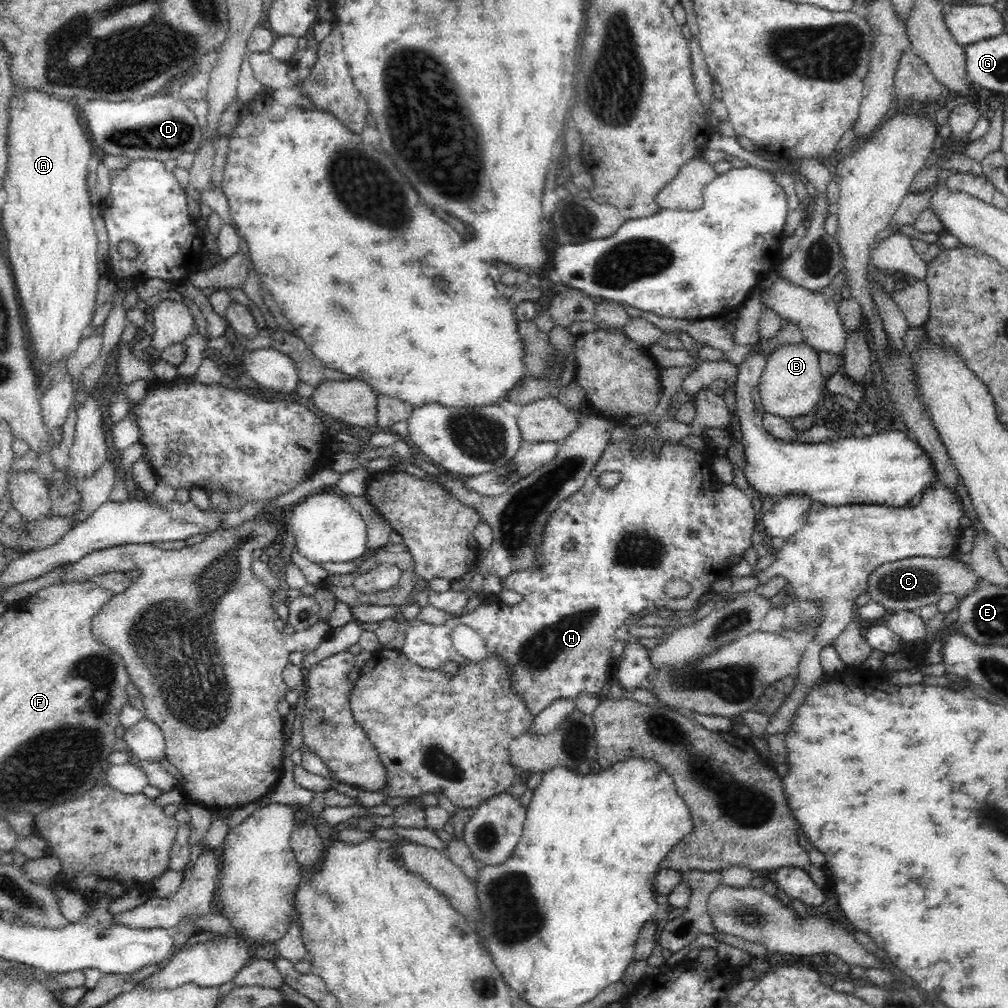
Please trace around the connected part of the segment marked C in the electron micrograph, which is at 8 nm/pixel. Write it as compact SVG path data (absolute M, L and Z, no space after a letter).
M954 556L946 558L903 558L899 561L886 562L868 574L864 594L869 600L877 602L884 610L917 612L921 606L937 603L942 596L953 592L963 598L976 590L979 578L971 567L964 565Z

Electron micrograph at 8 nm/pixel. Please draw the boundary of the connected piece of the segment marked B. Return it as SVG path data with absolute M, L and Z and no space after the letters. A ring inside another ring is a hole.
M804 344L779 346L778 350L769 356L758 386L758 395L765 413L790 421L792 418L808 416L815 412L824 386L817 353L809 345Z

